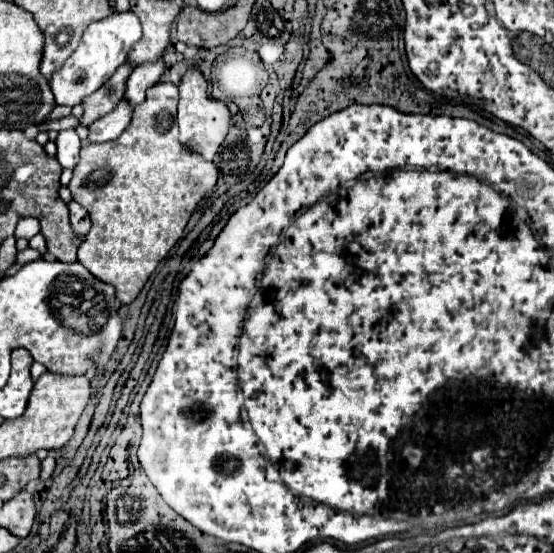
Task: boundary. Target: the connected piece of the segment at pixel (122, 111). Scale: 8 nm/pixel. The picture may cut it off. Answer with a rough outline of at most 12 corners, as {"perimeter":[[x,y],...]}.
{"perimeter":[[130,106],[116,110],[88,126],[88,142],[108,142],[122,134],[132,118]]}

